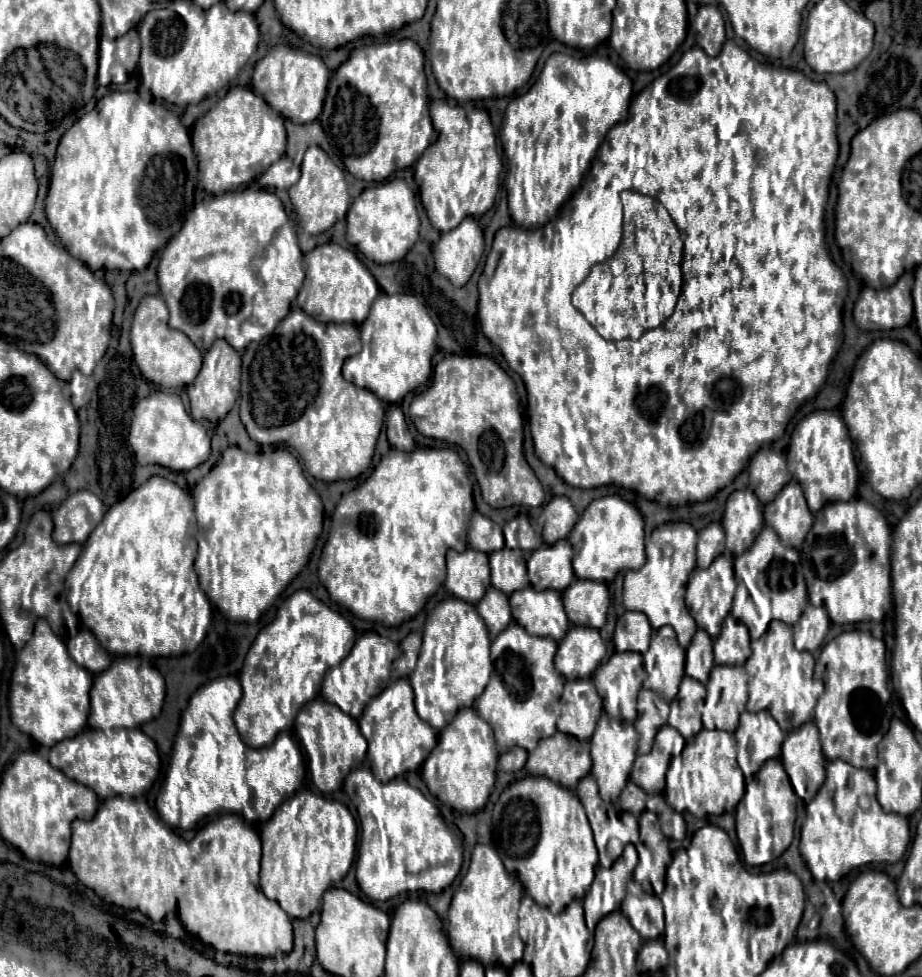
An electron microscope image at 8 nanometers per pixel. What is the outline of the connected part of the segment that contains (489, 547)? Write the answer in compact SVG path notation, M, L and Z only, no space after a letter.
M475 511L471 517L471 525L469 525L469 547L483 551L483 553L503 549L505 539L503 539L501 527L493 523L489 517Z

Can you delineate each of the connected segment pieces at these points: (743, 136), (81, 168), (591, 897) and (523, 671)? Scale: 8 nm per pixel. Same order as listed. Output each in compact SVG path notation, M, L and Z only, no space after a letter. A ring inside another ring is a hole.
M727 41L717 57L709 57L701 47L689 49L681 57L681 61L669 73L665 73L665 77L667 77L665 81L659 79L649 87L645 87L633 99L629 119L615 125L607 133L581 189L567 201L561 217L549 221L545 227L539 229L503 227L497 231L493 251L489 255L489 259L497 259L497 267L491 275L487 267L479 279L479 323L483 335L501 349L509 367L515 373L525 375L523 383L529 395L531 435L535 443L535 455L545 465L551 465L557 471L557 475L563 477L573 487L591 489L601 485L618 485L625 489L633 489L641 497L655 501L659 505L677 507L707 501L719 489L729 485L743 471L751 455L763 443L781 439L795 411L807 399L819 393L819 389L827 379L827 363L831 363L841 345L842 308L843 299L847 295L847 279L843 271L831 261L823 231L825 203L833 167L839 153L837 131L835 131L837 129L835 95L827 87L827 83L809 81L801 71L759 63L733 41ZM624 190L639 191L643 195L653 195L655 199L659 199L673 217L675 225L679 227L685 243L683 265L681 265L683 289L673 315L663 325L643 333L641 339L637 341L631 339L607 341L571 305L571 293L589 275L593 265L603 263L617 251L623 236L623 206L620 193Z
M131 91L105 95L91 113L83 115L65 131L51 169L45 213L57 237L75 259L87 263L91 271L143 271L149 265L155 251L167 245L193 209L197 159L189 134L173 111L165 109L161 103L145 103Z
M597 877L597 879L593 881L587 897L583 899L583 905L585 905L585 921L587 921L589 931L593 931L595 925L597 925L597 923L601 921L601 917L603 917L603 913L601 913L601 907L603 907L603 903L601 903L601 893L603 893L603 885L601 885L601 881L599 881L599 877Z
M511 623L491 643L491 661L495 671L483 695L475 701L475 709L487 723L491 723L501 753L515 745L533 751L539 737L545 739L557 731L557 715L553 709L563 693L565 679L553 667L555 651L555 639L527 635L527 631L517 623Z

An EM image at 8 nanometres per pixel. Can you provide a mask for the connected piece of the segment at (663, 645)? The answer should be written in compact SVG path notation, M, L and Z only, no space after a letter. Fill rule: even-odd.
M661 627L651 635L650 646L643 654L643 661L648 675L643 687L663 695L667 701L675 699L679 683L685 675L685 649L679 647L671 627Z

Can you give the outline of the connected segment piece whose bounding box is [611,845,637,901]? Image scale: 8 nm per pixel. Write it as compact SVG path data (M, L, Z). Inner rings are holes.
M627 845L623 855L613 863L613 887L615 887L615 899L623 899L625 895L625 885L633 877L633 869L637 865L637 851L633 845Z

